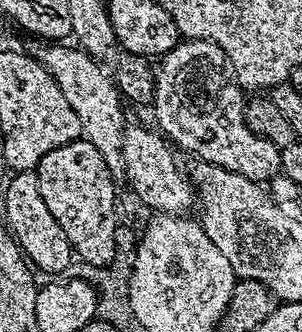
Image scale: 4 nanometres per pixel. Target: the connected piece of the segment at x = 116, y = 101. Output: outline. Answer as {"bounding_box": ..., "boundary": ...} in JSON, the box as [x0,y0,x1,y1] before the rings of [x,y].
{"bounding_box":[26,43,126,181],"boundary":[[[32,43],[36,45],[32,45],[30,47],[27,46],[26,52],[29,57],[33,57],[36,62],[38,62],[39,65],[42,67],[46,67],[46,71],[52,76],[54,79],[54,83],[58,83],[58,87],[62,91],[63,97],[66,99],[66,103],[70,103],[70,107],[74,107],[74,115],[78,115],[78,123],[80,124],[80,131],[82,134],[82,140],[84,140],[86,143],[93,143],[94,147],[97,147],[98,150],[101,152],[102,157],[106,160],[106,165],[110,169],[110,173],[113,178],[115,178],[117,181],[123,180],[125,178],[125,157],[124,157],[124,131],[126,128],[126,120],[124,121],[124,109],[126,110],[126,101],[123,97],[120,95],[119,89],[116,87],[115,80],[110,76],[109,70],[108,73],[106,70],[103,69],[102,66],[100,66],[101,62],[97,60],[97,58],[93,57],[92,55],[88,53],[84,53],[83,50],[81,50],[79,47],[71,47],[68,46],[68,43]]]}

